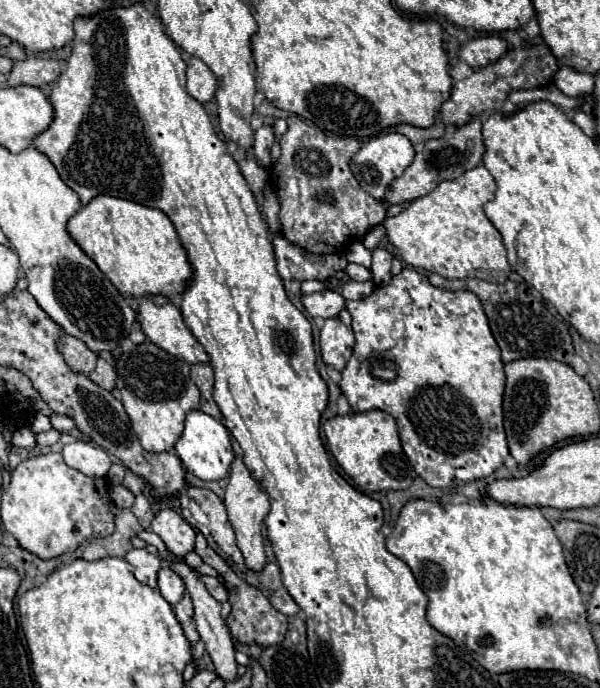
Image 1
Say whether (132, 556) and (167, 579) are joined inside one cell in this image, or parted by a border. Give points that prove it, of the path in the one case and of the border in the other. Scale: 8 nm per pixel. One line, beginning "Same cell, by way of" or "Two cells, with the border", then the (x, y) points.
Two cells, with the border (157, 589), (157, 577), (159, 571), (163, 568), (163, 565), (165, 563)

